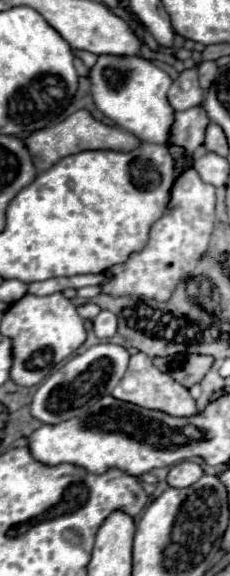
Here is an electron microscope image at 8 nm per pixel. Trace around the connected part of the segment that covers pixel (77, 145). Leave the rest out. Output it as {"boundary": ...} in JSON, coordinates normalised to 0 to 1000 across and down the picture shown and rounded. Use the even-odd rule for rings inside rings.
{"boundary":[[[352,189],[326,193],[317,200],[300,200],[283,210],[230,217],[230,220],[196,220],[187,227],[152,227],[143,234],[126,234],[109,241],[135,269],[143,269],[143,283],[161,290],[161,297],[204,297],[213,290],[230,290],[257,276],[317,269],[317,266],[352,266],[378,259],[474,259],[474,262],[578,262],[587,255],[604,255],[604,241],[517,220],[483,220],[457,217],[439,210],[422,210],[387,193]]]}

